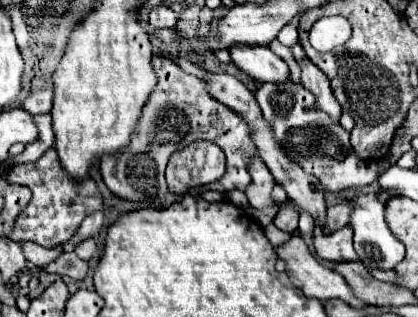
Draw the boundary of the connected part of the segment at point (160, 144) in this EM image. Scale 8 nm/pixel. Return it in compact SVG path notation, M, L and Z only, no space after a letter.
M155 56L153 70L157 74L157 88L149 96L141 114L141 124L133 134L129 148L123 148L121 156L105 156L101 160L101 176L105 186L123 200L143 202L155 208L167 208L173 204L173 196L165 184L165 166L173 152L185 148L195 140L209 140L217 144L227 156L227 172L219 182L213 182L209 190L231 192L245 190L251 184L249 162L257 156L257 146L251 138L249 124L235 110L217 102L209 92L207 84L197 76L183 72L173 60Z

